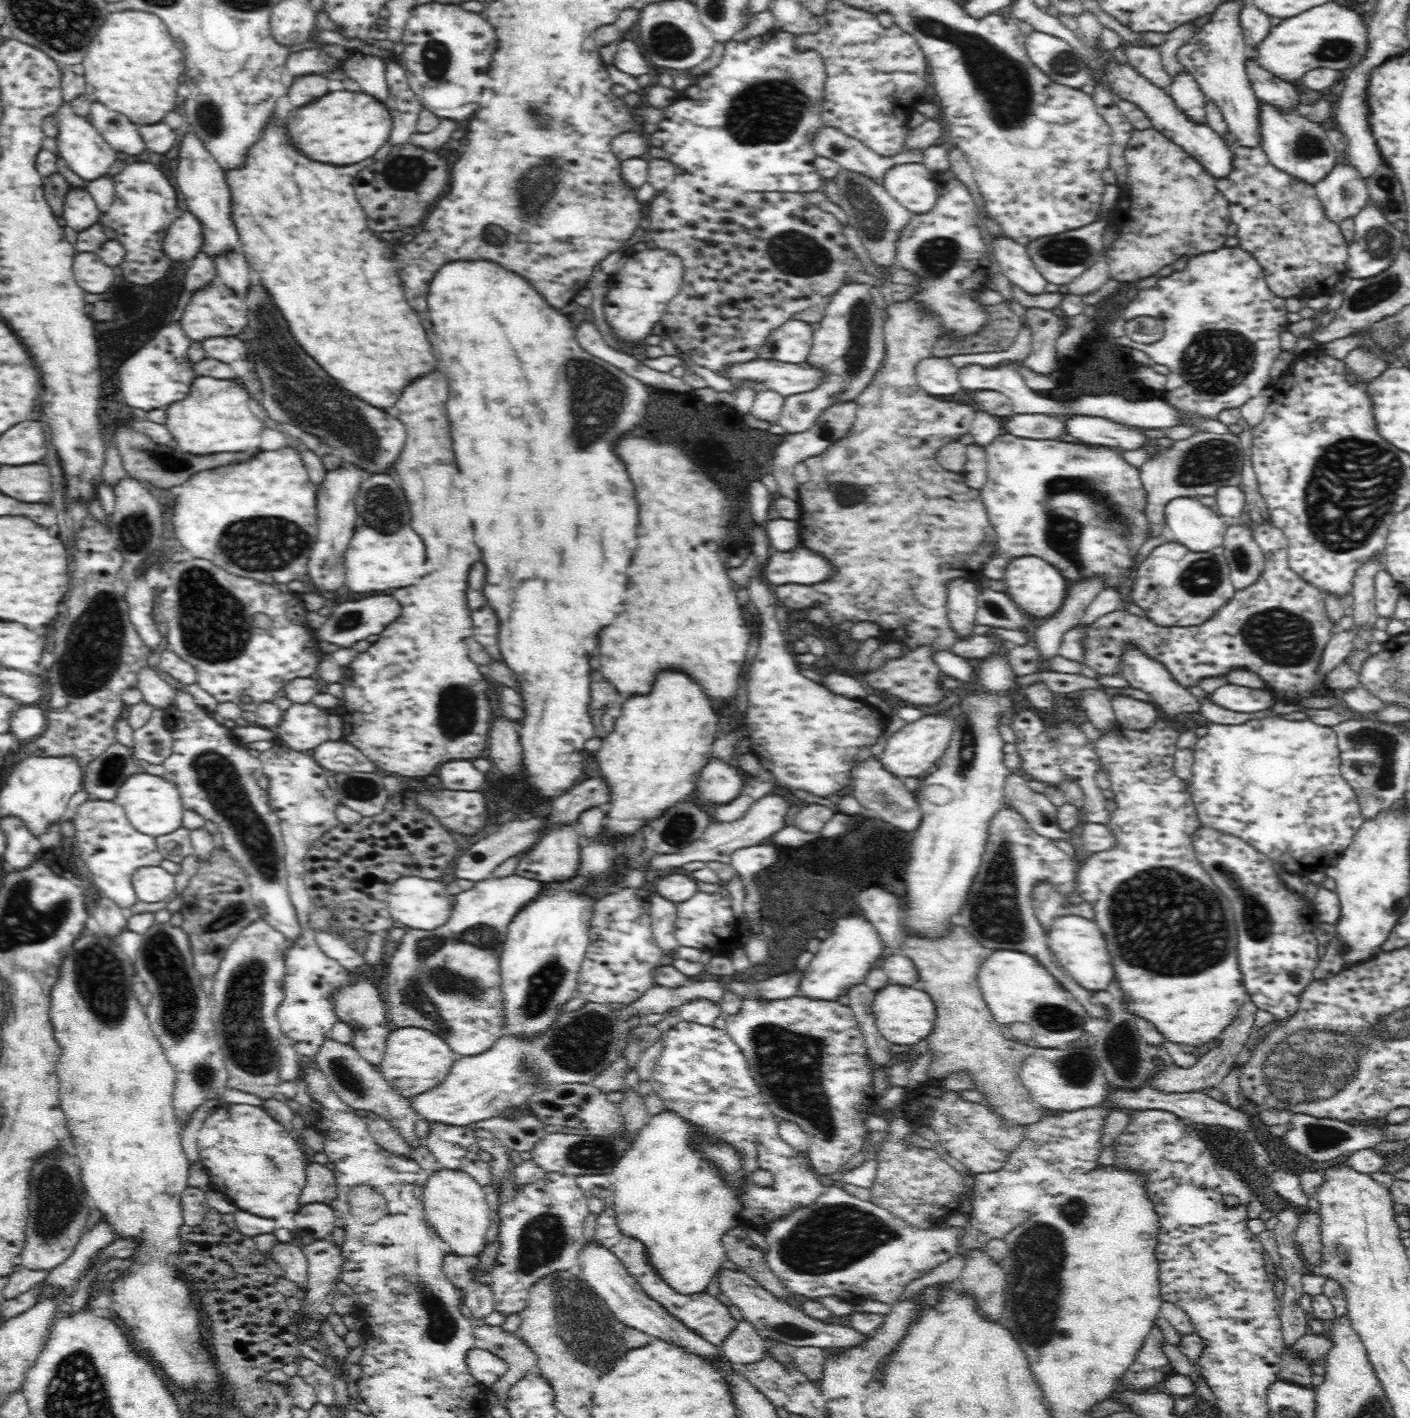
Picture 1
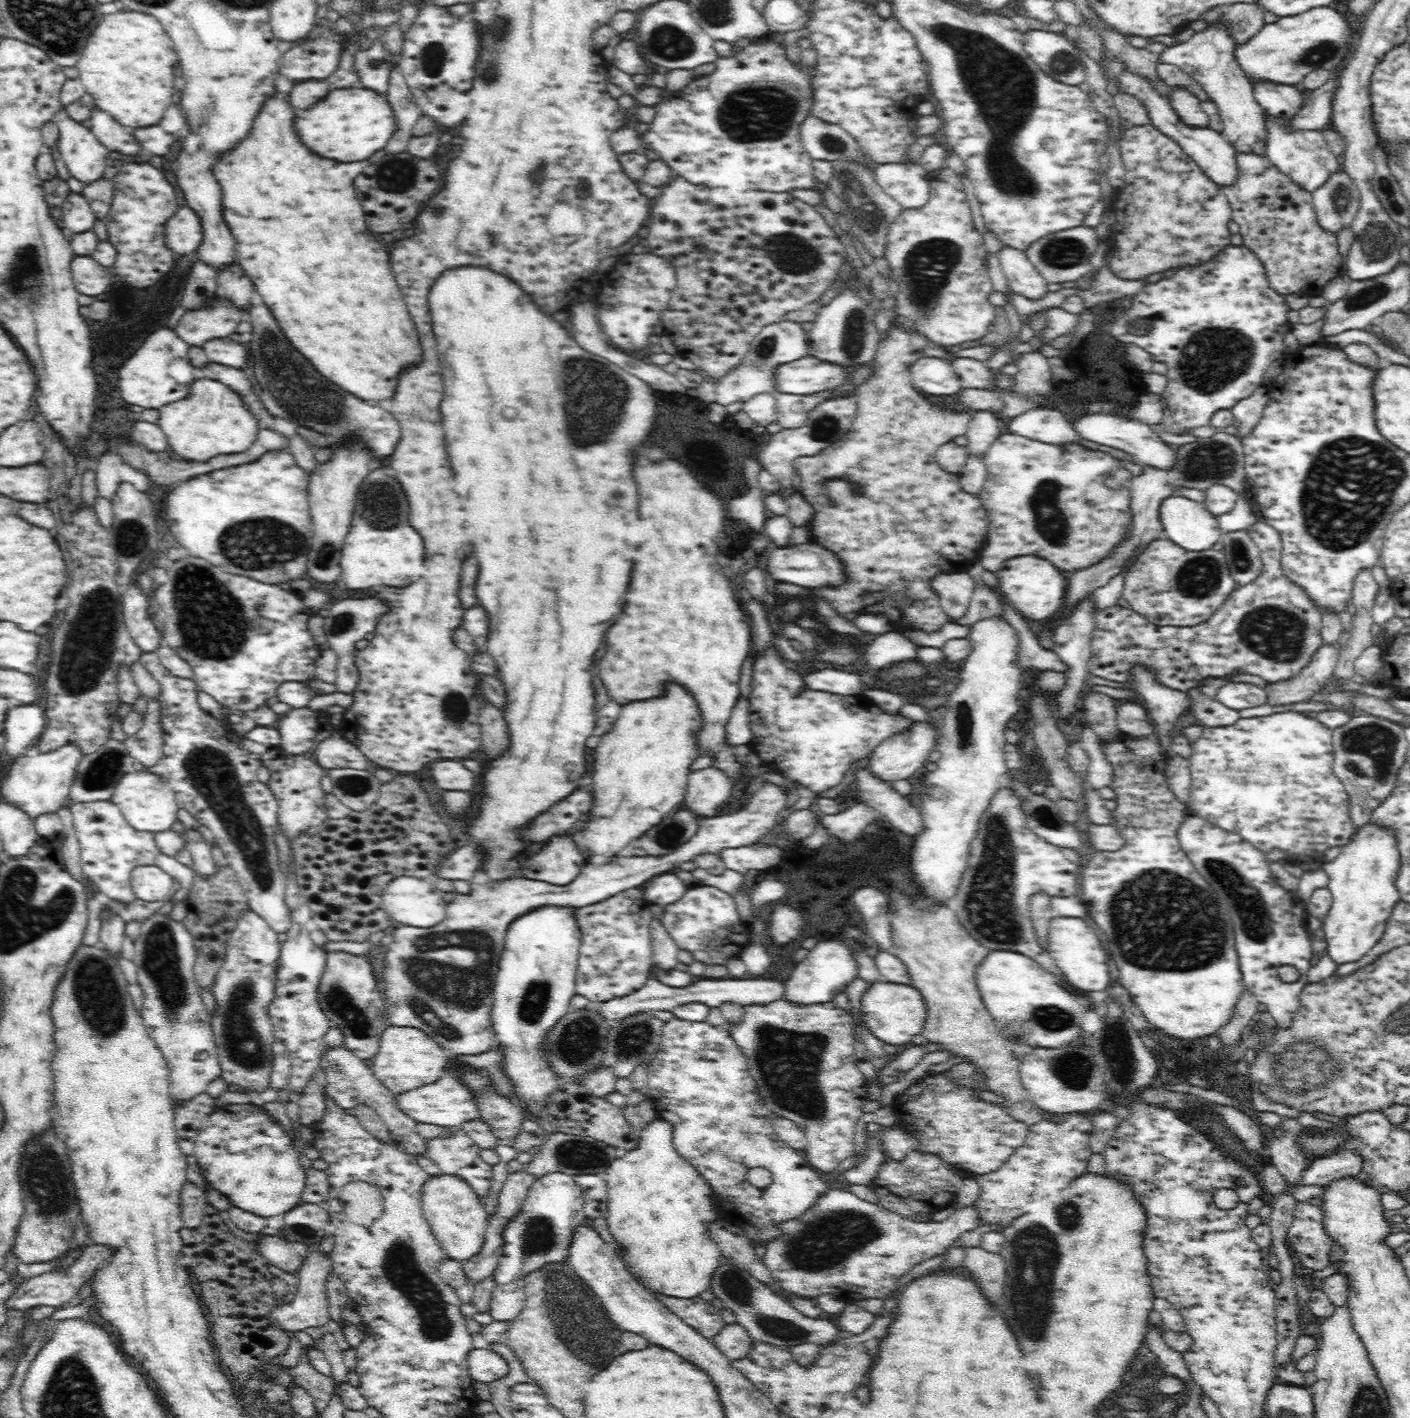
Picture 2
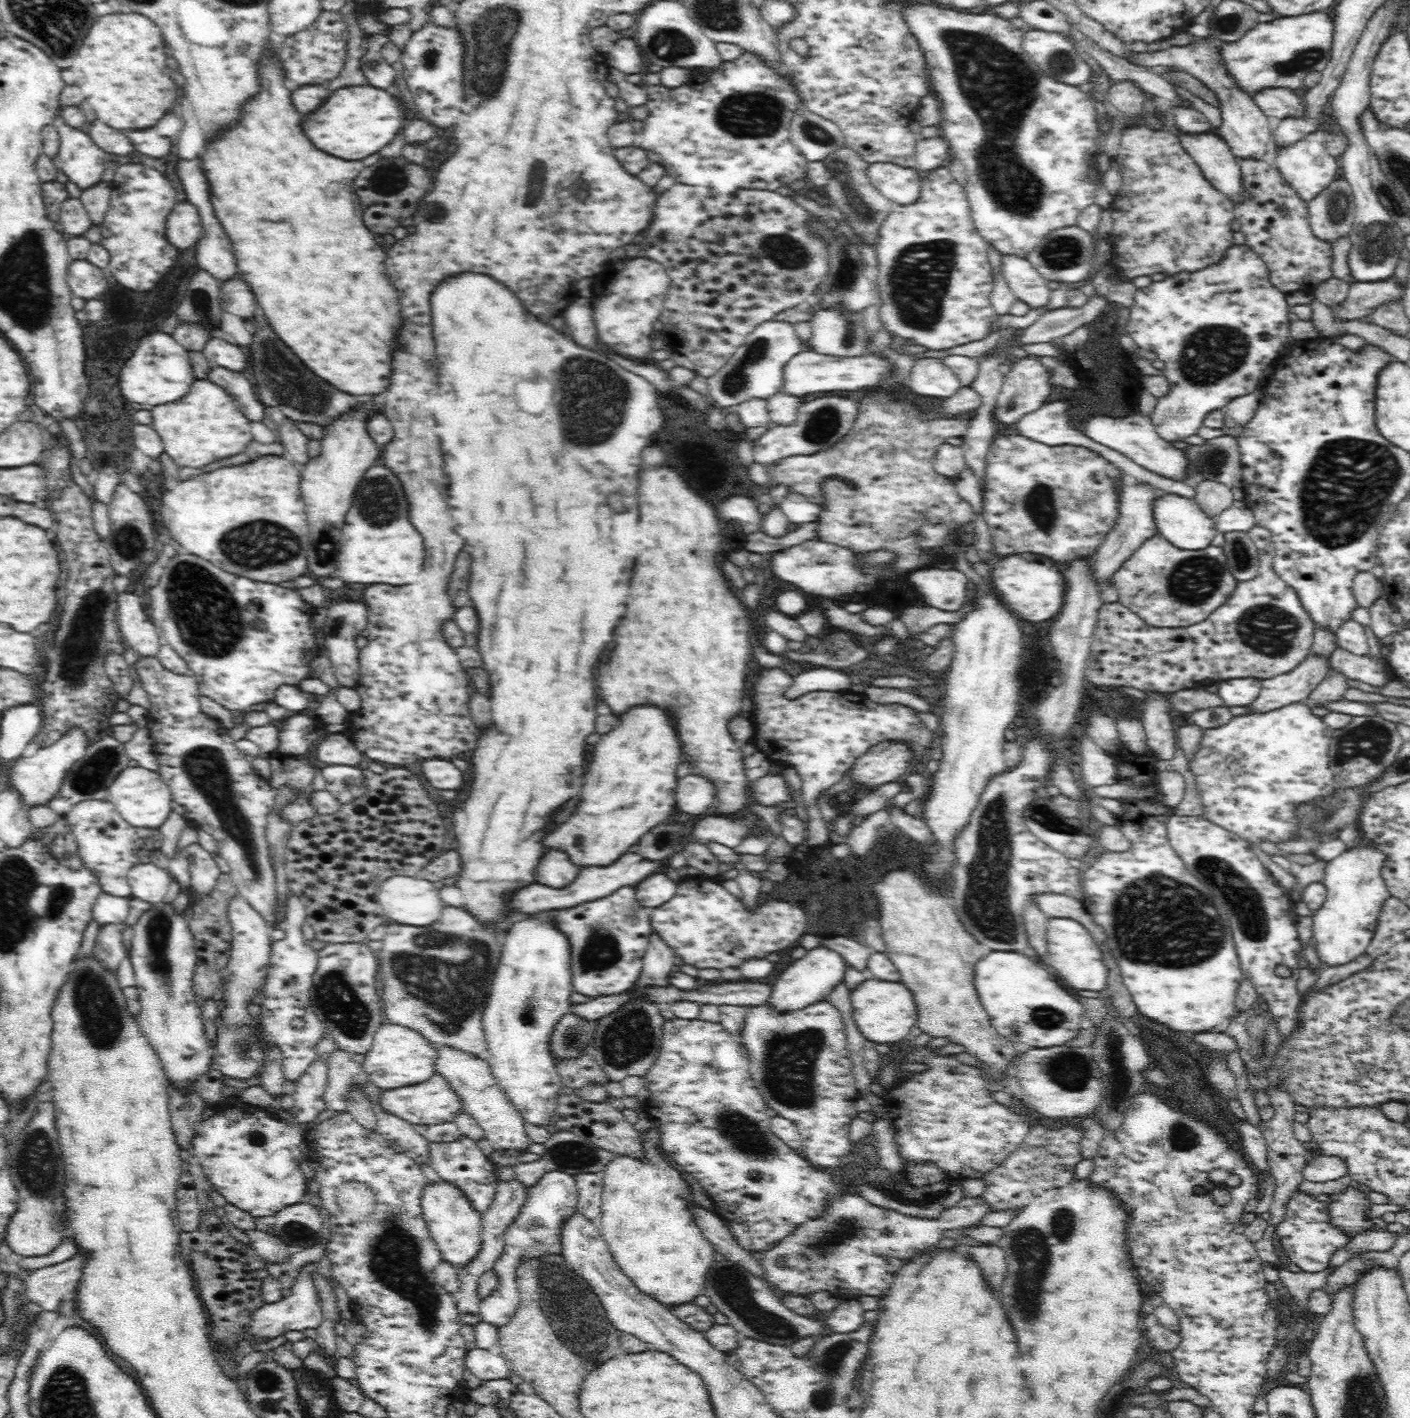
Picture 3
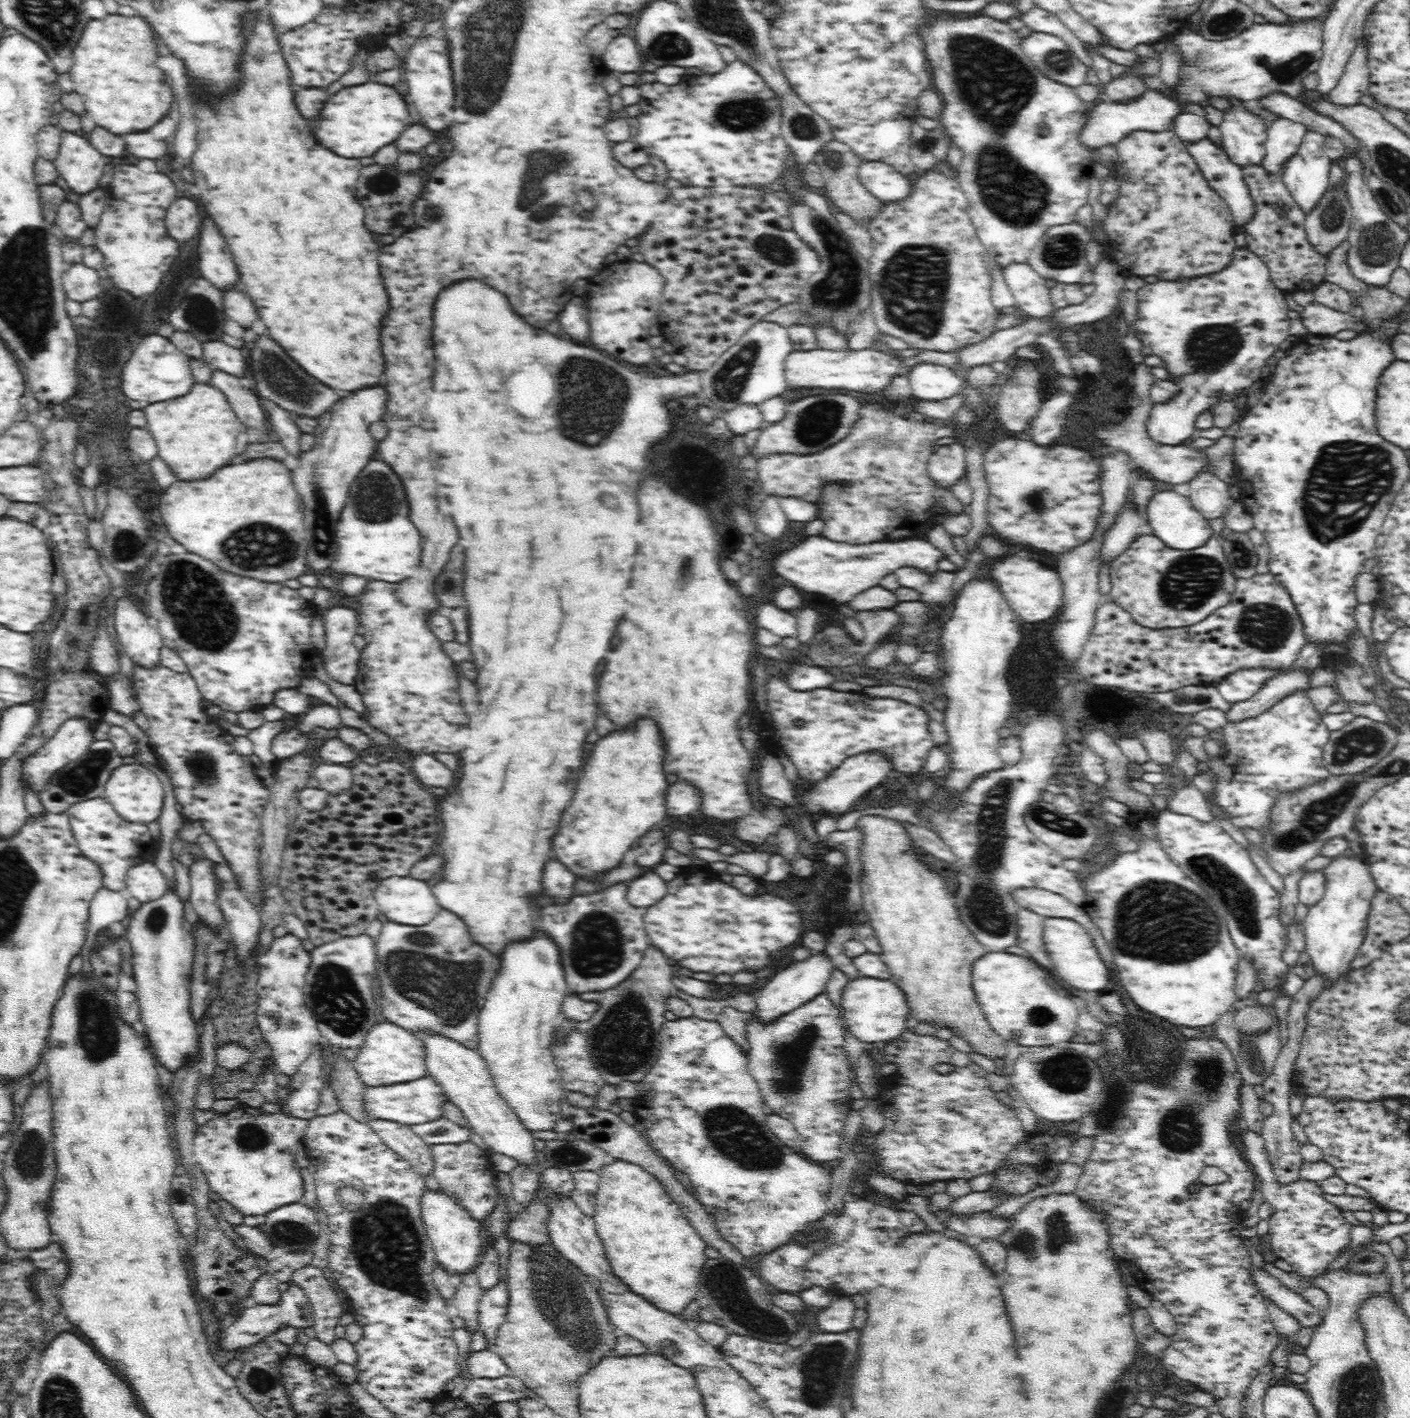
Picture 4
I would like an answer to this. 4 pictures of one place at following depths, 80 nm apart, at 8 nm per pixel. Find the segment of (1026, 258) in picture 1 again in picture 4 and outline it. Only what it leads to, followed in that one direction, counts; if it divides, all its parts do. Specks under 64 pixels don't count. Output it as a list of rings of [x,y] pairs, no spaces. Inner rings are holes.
[[[1011,263],[1003,268],[1003,277],[1022,313],[1031,319],[1042,319],[1055,312],[1046,278],[1031,266]]]

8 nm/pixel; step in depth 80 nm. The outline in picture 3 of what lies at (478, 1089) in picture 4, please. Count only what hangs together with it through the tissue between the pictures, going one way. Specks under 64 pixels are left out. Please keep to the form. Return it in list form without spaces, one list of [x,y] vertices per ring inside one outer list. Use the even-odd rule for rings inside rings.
[[[446,1046],[438,1047],[438,1060],[435,1060],[435,1072],[449,1083],[455,1094],[461,1099],[465,1112],[473,1116],[477,1124],[482,1128],[486,1139],[495,1148],[504,1150],[526,1150],[531,1141],[525,1132],[525,1120],[513,1106],[510,1099],[506,1098],[502,1089],[497,1087],[494,1075],[490,1072],[490,1066],[484,1058],[473,1056],[469,1052],[458,1048]]]

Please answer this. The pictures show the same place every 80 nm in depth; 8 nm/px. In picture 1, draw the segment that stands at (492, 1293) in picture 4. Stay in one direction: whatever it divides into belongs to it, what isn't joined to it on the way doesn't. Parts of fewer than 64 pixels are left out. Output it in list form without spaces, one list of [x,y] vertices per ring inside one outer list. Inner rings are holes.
[[[479,1130],[475,1132],[476,1139],[482,1150],[491,1154],[490,1182],[487,1188],[498,1193],[498,1206],[496,1206],[496,1216],[498,1217],[498,1241],[500,1248],[494,1258],[491,1287],[495,1298],[495,1310],[502,1315],[514,1314],[523,1311],[528,1304],[530,1289],[533,1284],[546,1276],[558,1274],[558,1272],[568,1272],[577,1265],[577,1256],[583,1245],[584,1220],[591,1212],[588,1209],[588,1197],[576,1182],[575,1175],[562,1172],[547,1172],[544,1178],[536,1182],[526,1182],[517,1184],[513,1178],[513,1163],[510,1158],[510,1149],[504,1146],[498,1138],[490,1132]]]

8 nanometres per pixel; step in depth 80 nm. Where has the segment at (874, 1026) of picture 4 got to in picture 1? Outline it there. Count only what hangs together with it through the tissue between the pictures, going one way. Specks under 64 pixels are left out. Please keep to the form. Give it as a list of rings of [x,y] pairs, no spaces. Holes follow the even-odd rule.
[[[888,985],[874,996],[874,1015],[876,1025],[882,1036],[895,1044],[916,1044],[920,1040],[927,1040],[931,1032],[934,1032],[935,1020],[938,1011],[928,993],[921,988],[906,985]]]

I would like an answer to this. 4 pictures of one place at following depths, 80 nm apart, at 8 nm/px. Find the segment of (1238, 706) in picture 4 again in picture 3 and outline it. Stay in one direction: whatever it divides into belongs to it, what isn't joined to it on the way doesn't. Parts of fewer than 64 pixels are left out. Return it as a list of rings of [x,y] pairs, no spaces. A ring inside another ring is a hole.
[[[1312,655],[1290,672],[1261,681],[1258,695],[1250,708],[1257,713],[1274,711],[1290,703],[1307,702],[1309,694],[1332,670],[1331,656]]]

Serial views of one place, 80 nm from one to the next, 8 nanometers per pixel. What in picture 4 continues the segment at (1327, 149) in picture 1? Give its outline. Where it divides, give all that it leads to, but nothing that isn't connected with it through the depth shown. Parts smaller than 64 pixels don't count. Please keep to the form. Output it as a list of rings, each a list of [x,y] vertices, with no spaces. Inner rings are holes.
[[[1308,132],[1302,144],[1298,147],[1298,152],[1292,154],[1284,162],[1281,173],[1283,183],[1288,187],[1290,194],[1305,215],[1308,215],[1321,202],[1322,196],[1330,187],[1330,168],[1332,168],[1331,164],[1334,160],[1323,150],[1324,143],[1324,135],[1318,132]]]

